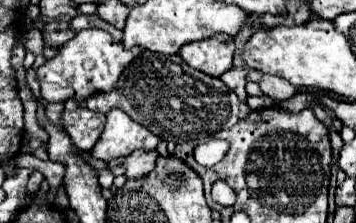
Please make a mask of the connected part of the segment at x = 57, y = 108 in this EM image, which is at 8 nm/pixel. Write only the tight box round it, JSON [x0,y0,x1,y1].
[45,103,63,127]

